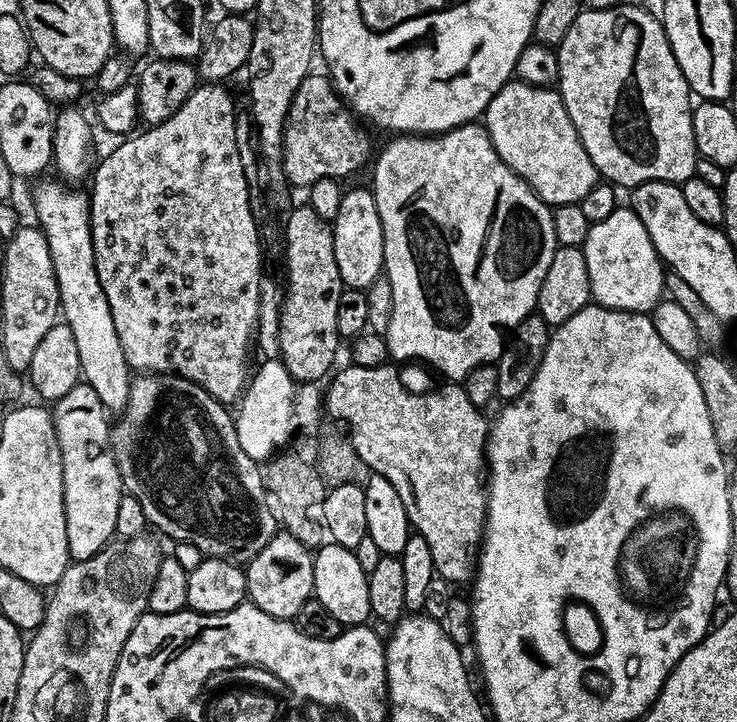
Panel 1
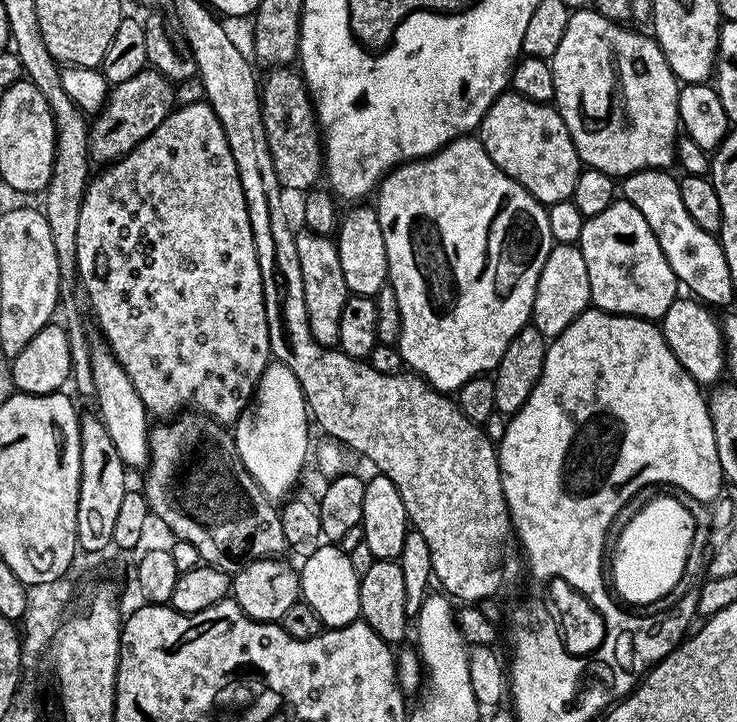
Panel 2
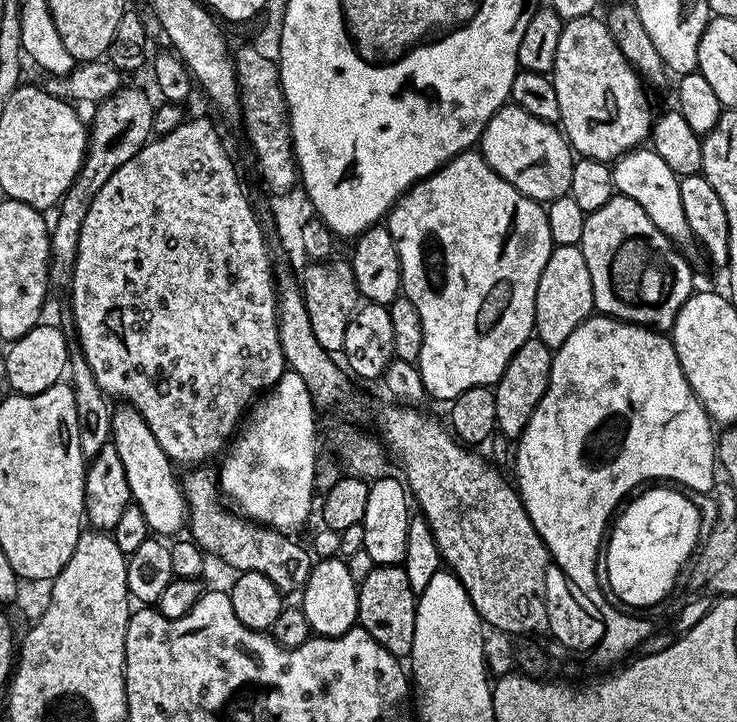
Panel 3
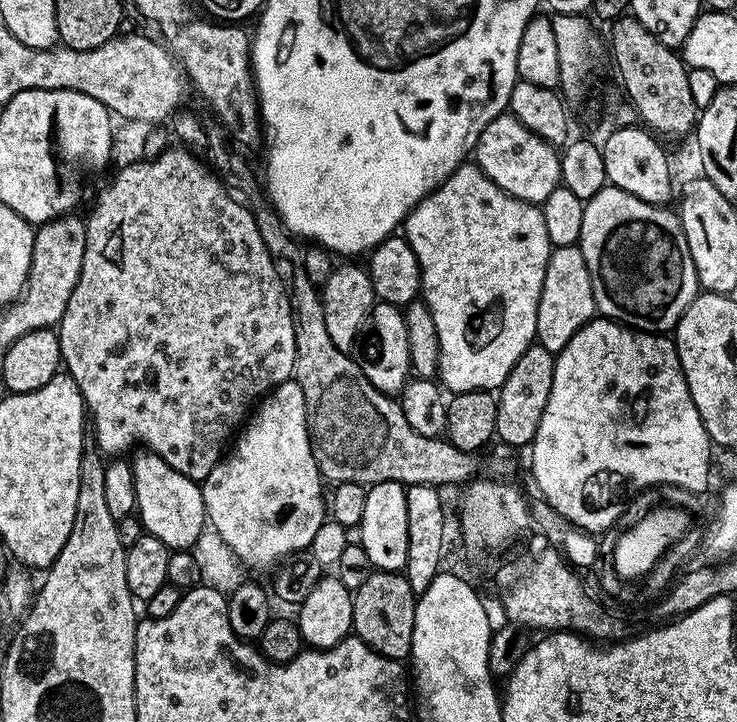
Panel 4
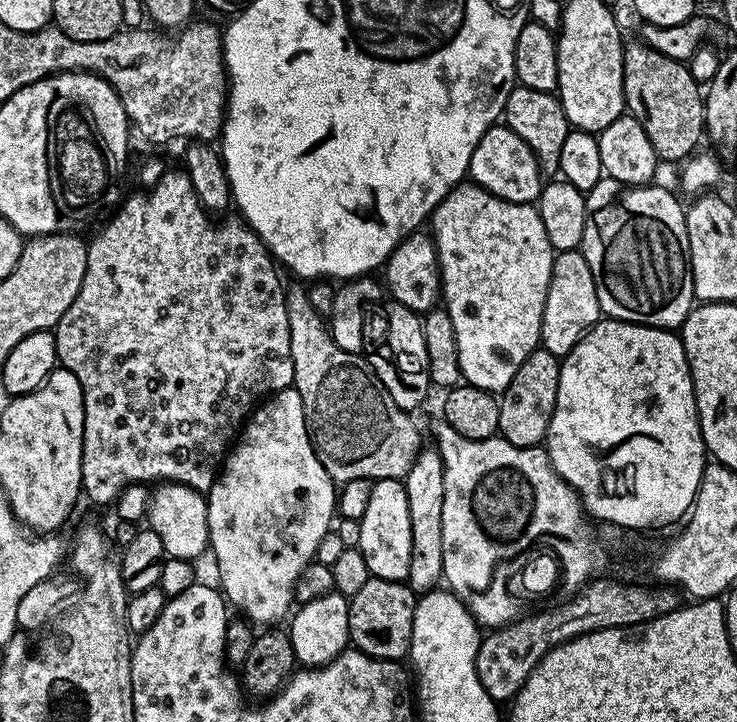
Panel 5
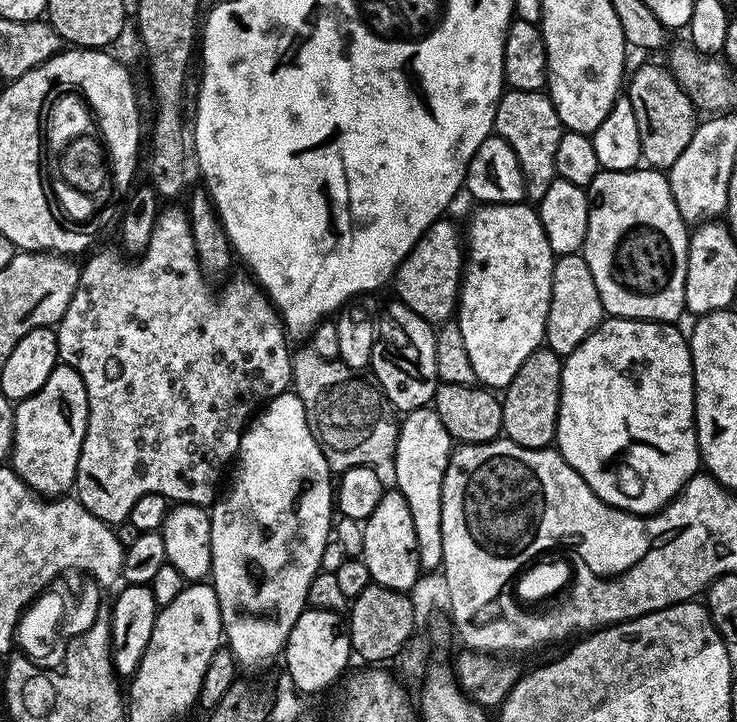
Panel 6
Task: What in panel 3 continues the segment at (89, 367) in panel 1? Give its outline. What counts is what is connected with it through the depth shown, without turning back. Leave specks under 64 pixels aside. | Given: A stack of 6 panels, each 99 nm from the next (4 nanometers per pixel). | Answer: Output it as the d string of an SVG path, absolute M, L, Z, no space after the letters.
M120 406L113 411L110 442L118 450L118 458L122 458L122 470L126 470L126 482L132 495L131 503L146 514L149 529L164 538L176 534L171 532L178 531L180 527L183 529L188 518L188 504L184 501L181 477L178 472L176 476L173 461L168 459L162 446L158 446L158 438L154 438L137 408Z

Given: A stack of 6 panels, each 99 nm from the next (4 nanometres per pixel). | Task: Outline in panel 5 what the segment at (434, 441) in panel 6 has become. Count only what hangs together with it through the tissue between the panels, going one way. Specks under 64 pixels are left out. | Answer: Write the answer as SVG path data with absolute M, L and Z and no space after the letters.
M435 447L421 450L412 469L404 477L406 502L410 506L410 574L406 581L417 594L433 591L444 575L442 566L442 494L444 493L444 463Z

